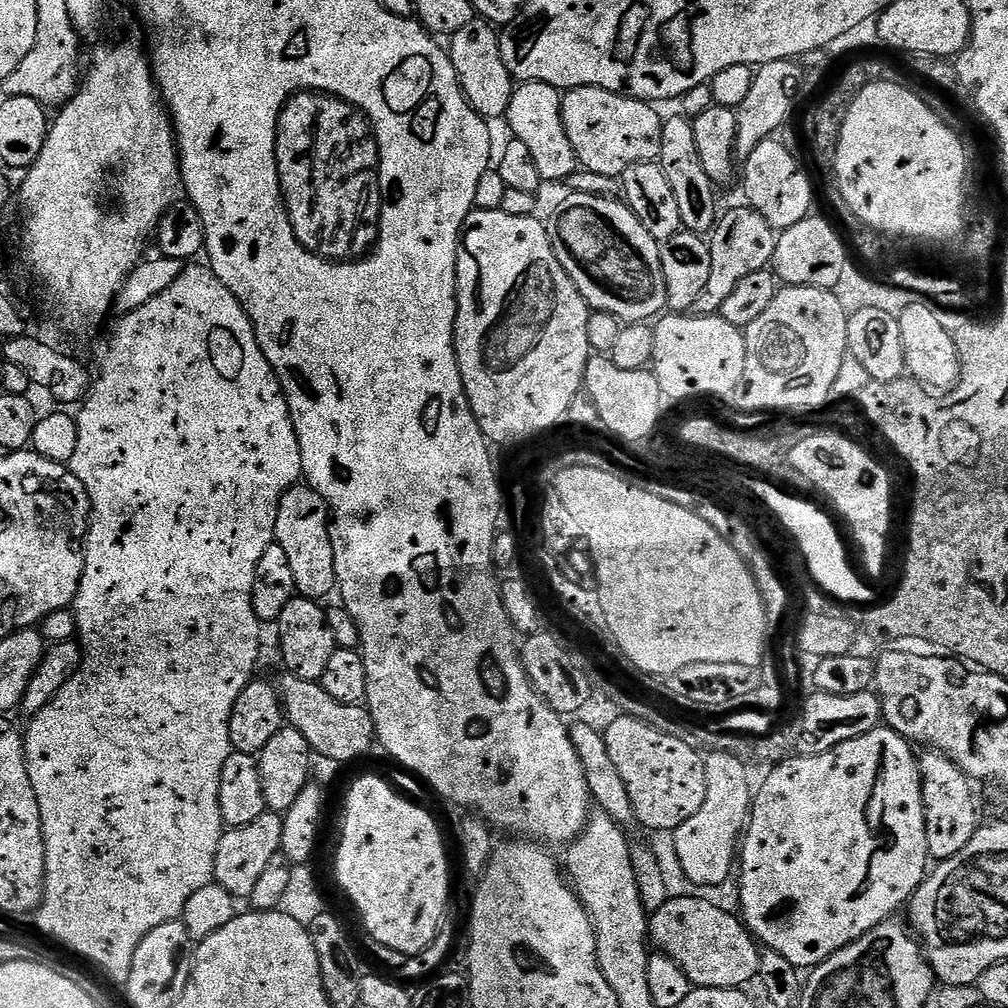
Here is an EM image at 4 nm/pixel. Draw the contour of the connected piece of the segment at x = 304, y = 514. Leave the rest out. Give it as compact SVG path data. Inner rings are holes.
M307 486L289 488L288 493L280 499L278 514L276 515L275 543L286 550L286 558L290 562L290 570L294 570L296 591L307 600L323 601L323 596L328 596L337 591L336 571L334 570L334 546L330 542L330 513L328 503L324 501L315 490Z

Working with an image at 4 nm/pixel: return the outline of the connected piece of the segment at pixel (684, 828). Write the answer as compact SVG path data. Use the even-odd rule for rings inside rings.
M709 751L704 756L704 769L706 770L706 802L702 802L698 814L686 818L686 822L682 822L682 826L676 828L675 835L679 861L687 878L690 878L697 888L711 890L719 884L726 883L731 872L733 875L738 845L741 843L742 833L747 829L748 817L752 810L754 788L753 785L748 785L749 765L734 758L732 754Z

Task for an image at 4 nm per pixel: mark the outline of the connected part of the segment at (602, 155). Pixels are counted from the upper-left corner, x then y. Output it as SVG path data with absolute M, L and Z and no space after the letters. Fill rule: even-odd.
M573 88L562 99L562 122L574 146L576 158L581 169L613 177L623 177L627 168L635 164L647 164L655 161L662 150L662 126L664 120L652 112L644 102L634 102L631 96L610 94L601 88Z

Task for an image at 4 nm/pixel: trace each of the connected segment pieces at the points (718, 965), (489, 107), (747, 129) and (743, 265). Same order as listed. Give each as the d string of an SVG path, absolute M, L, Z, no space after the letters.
M708 898L667 899L648 919L648 939L669 956L697 988L738 988L755 981L760 974L757 941L739 915L731 916L724 908L711 904Z
M483 18L471 20L450 37L446 51L452 60L460 89L468 99L468 104L476 113L489 122L507 117L510 98L514 91L514 77L502 58L500 32Z
M795 59L766 62L755 69L754 86L746 94L746 102L735 109L736 114L736 155L746 158L763 140L773 139L776 131L787 122L796 108L796 95L800 92L800 83L806 79L806 73Z
M741 206L730 209L725 216L723 213L710 236L710 279L706 281L706 290L702 290L702 295L698 297L695 315L717 315L726 303L727 296L733 292L734 286L738 286L738 282L742 282L742 278L768 268L776 249L777 235L777 229L770 227L766 218L762 218L762 214L753 208Z

